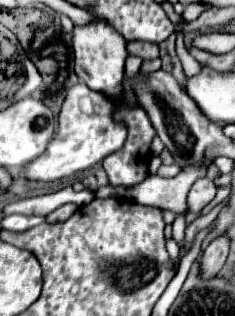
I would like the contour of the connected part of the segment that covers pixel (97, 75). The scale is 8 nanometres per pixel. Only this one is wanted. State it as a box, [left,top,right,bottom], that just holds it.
[73,17,127,99]

